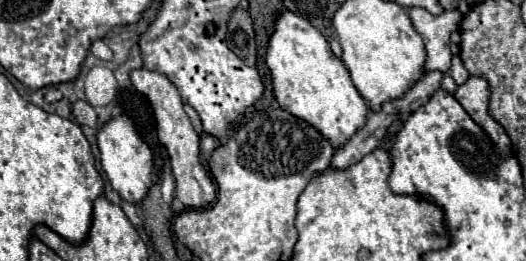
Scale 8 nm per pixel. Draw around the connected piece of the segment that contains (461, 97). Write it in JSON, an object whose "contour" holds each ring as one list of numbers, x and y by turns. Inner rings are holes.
{"contour":[[468,77,468,81,458,87,454,97,466,109,466,113,492,137,498,151,502,155,508,155,510,153,510,137,506,135,504,127,494,117,490,117,490,113,488,113,490,85,486,83,486,79]]}

